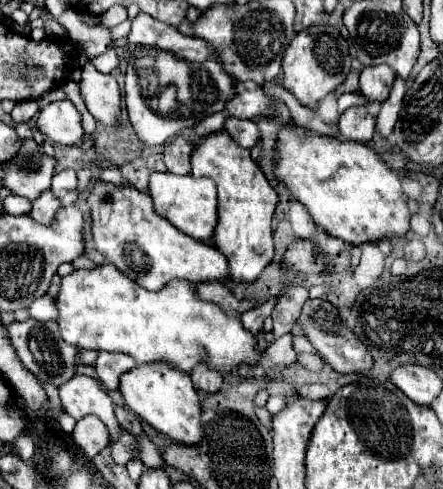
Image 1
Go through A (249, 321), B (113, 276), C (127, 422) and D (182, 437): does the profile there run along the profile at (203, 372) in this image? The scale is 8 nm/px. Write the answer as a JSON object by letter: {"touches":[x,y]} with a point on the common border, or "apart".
{"A":"apart","B":{"touches":[208,366]},"C":"apart","D":{"touches":[192,382]}}

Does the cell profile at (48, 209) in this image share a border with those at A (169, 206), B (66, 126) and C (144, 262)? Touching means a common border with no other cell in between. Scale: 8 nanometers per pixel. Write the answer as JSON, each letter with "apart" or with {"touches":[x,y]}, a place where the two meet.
{"A":"apart","B":"apart","C":"apart"}

